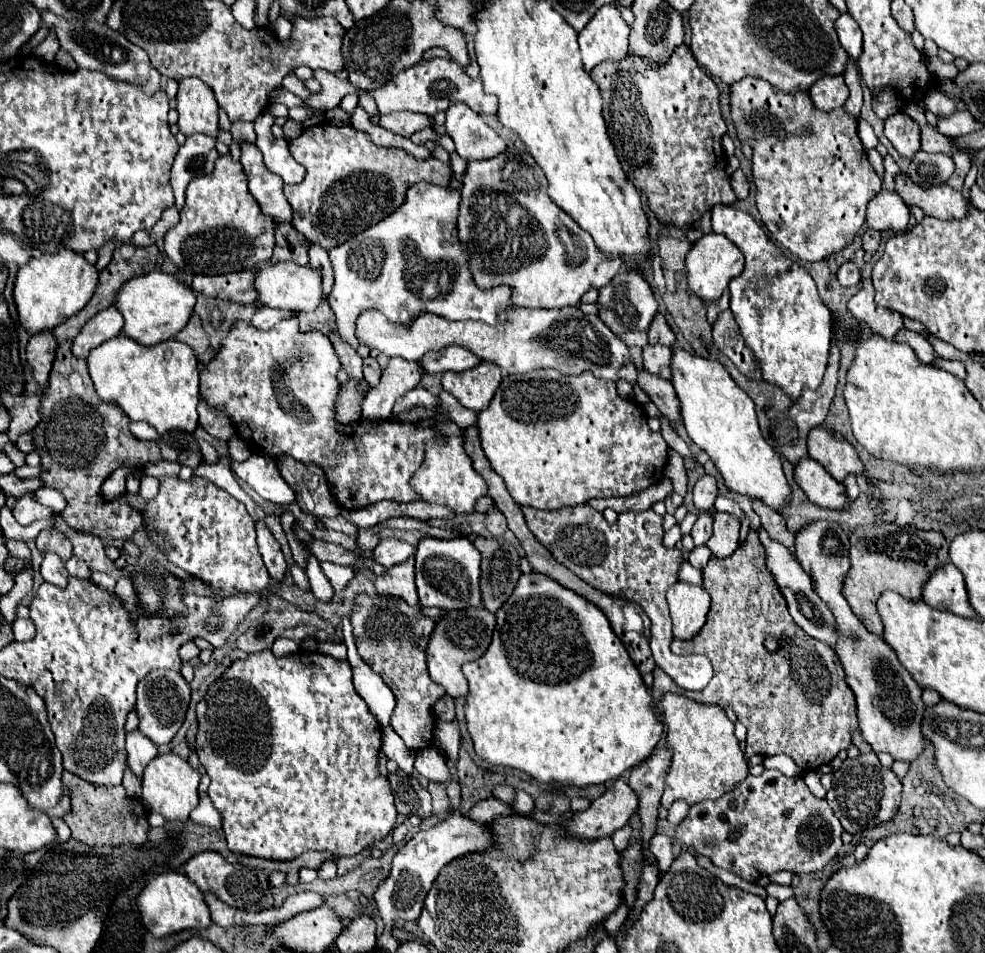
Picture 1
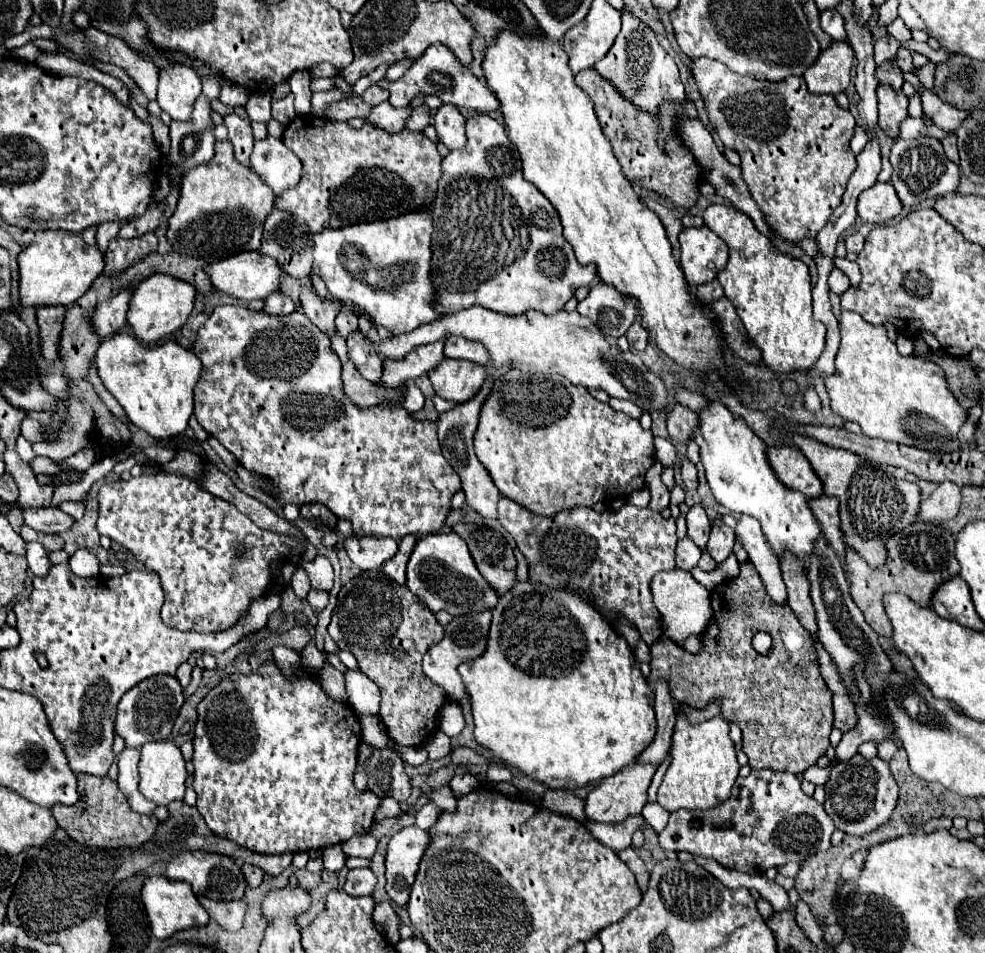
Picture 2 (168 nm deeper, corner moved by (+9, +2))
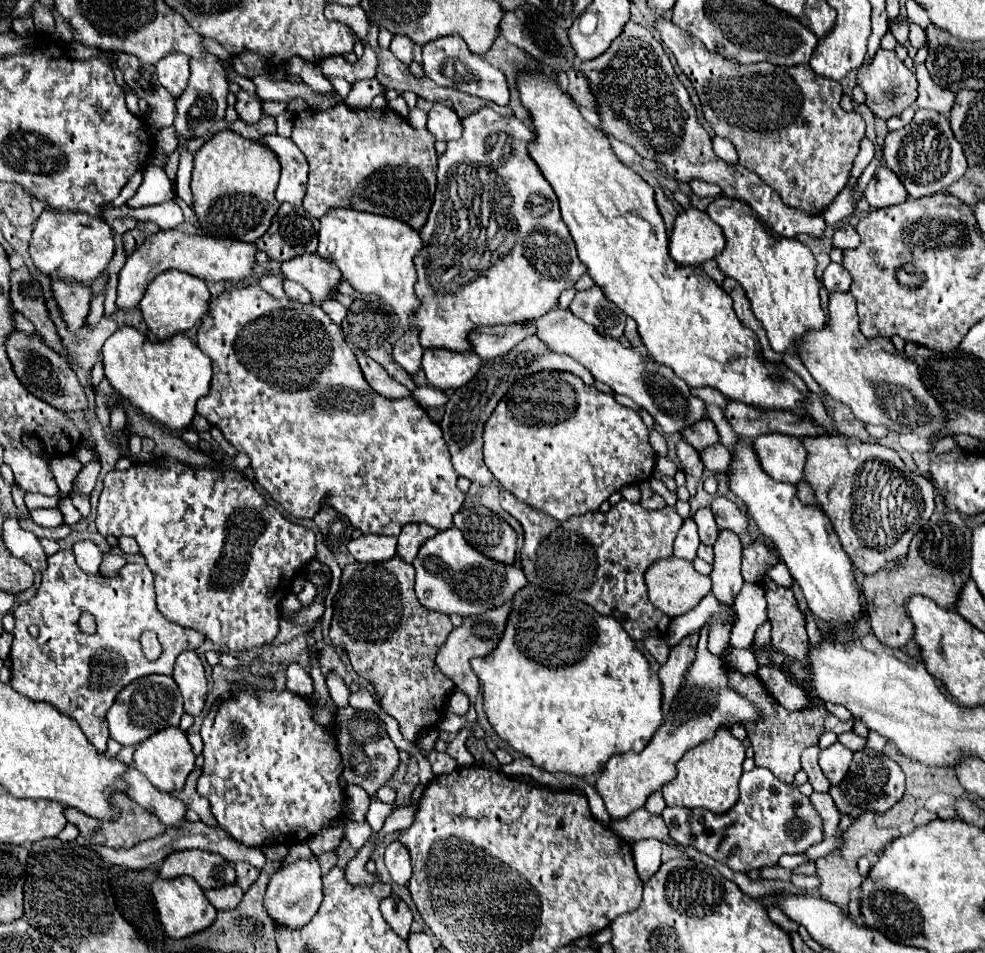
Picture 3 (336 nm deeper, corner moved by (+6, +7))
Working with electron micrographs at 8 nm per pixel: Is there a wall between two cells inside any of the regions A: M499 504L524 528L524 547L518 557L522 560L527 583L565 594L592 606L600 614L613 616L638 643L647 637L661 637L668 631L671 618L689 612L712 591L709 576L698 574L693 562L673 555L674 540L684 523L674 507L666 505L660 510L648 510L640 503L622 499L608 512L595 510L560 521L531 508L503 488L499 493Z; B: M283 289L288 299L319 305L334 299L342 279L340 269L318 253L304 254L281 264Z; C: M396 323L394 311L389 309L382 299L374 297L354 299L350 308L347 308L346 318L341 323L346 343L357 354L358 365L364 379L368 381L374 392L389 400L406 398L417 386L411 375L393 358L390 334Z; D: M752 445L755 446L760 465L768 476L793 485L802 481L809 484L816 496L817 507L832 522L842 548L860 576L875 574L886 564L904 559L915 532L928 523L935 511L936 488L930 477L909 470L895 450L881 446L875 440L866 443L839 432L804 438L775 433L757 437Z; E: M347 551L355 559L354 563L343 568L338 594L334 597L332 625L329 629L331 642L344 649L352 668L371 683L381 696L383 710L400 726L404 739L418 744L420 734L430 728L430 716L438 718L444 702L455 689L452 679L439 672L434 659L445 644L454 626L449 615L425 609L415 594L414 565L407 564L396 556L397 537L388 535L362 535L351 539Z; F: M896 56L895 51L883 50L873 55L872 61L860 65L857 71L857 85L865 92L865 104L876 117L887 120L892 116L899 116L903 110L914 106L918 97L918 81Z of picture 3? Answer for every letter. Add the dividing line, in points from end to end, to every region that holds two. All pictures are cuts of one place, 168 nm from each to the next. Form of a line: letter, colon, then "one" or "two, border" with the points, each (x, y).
A: two, border (673, 555), (655, 561), (645, 571), (643, 576), (649, 600), (670, 619)
B: two, border (283, 279), (287, 278), (298, 282), (310, 295), (312, 302)
C: two, border (357, 354), (362, 352), (371, 357), (389, 375), (410, 390)
D: two, border (801, 438), (807, 452), (803, 469), (805, 480)
E: two, border (395, 556), (377, 562), (355, 561)
F: one

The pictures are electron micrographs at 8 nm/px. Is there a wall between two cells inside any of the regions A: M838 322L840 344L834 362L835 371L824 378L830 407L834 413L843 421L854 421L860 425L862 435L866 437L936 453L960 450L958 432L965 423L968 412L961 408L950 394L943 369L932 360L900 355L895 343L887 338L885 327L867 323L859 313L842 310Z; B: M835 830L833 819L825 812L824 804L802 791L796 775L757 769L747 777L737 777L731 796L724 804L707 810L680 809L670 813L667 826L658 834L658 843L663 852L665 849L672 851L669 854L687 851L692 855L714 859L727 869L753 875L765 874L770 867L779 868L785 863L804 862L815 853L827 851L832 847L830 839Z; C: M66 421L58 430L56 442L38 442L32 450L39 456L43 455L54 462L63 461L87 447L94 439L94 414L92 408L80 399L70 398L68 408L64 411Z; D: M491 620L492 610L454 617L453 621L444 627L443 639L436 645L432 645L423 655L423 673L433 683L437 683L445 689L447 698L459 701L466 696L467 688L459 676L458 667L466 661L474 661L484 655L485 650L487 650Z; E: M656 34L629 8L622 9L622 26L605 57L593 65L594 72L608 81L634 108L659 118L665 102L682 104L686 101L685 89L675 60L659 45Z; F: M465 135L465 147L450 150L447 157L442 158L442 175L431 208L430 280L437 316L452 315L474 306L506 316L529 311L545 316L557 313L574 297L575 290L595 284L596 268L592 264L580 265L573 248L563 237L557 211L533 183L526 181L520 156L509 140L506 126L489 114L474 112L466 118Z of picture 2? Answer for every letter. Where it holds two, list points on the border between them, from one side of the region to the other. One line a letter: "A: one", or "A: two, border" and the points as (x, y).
A: one
B: one
C: one
D: one
E: one
F: one

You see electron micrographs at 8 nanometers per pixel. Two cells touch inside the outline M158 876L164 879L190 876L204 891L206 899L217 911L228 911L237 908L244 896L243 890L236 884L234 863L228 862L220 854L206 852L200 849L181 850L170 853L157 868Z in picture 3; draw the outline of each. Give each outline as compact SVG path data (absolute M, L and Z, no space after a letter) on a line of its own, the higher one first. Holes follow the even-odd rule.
M200 849L181 850L170 853L157 868L164 879L190 876L203 891L236 884L234 863L220 854Z
M237 884L205 890L204 894L217 911L228 911L237 908L237 904L240 904L244 896L243 890Z

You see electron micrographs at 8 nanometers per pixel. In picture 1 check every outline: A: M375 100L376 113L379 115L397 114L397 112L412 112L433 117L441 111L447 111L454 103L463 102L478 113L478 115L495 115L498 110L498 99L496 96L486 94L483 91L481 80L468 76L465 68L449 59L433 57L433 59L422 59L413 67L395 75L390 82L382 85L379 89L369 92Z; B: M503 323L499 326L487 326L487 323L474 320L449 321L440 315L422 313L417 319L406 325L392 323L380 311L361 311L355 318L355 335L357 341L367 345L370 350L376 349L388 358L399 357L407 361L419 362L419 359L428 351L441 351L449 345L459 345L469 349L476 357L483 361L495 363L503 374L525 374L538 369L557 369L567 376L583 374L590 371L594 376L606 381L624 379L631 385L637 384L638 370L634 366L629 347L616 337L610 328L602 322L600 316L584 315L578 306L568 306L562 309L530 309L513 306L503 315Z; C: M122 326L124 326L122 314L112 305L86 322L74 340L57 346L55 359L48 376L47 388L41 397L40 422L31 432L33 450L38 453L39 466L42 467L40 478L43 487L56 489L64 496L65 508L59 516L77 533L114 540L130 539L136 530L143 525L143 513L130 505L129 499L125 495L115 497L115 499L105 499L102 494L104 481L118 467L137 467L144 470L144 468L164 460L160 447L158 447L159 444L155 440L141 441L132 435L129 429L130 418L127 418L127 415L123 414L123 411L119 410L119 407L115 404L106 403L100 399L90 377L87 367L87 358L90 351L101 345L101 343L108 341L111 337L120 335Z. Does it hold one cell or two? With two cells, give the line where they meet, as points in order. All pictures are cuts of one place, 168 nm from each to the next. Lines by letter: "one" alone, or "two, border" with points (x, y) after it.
A: one
B: one
C: two, border (71, 342), (70, 352), (75, 357), (86, 360)

